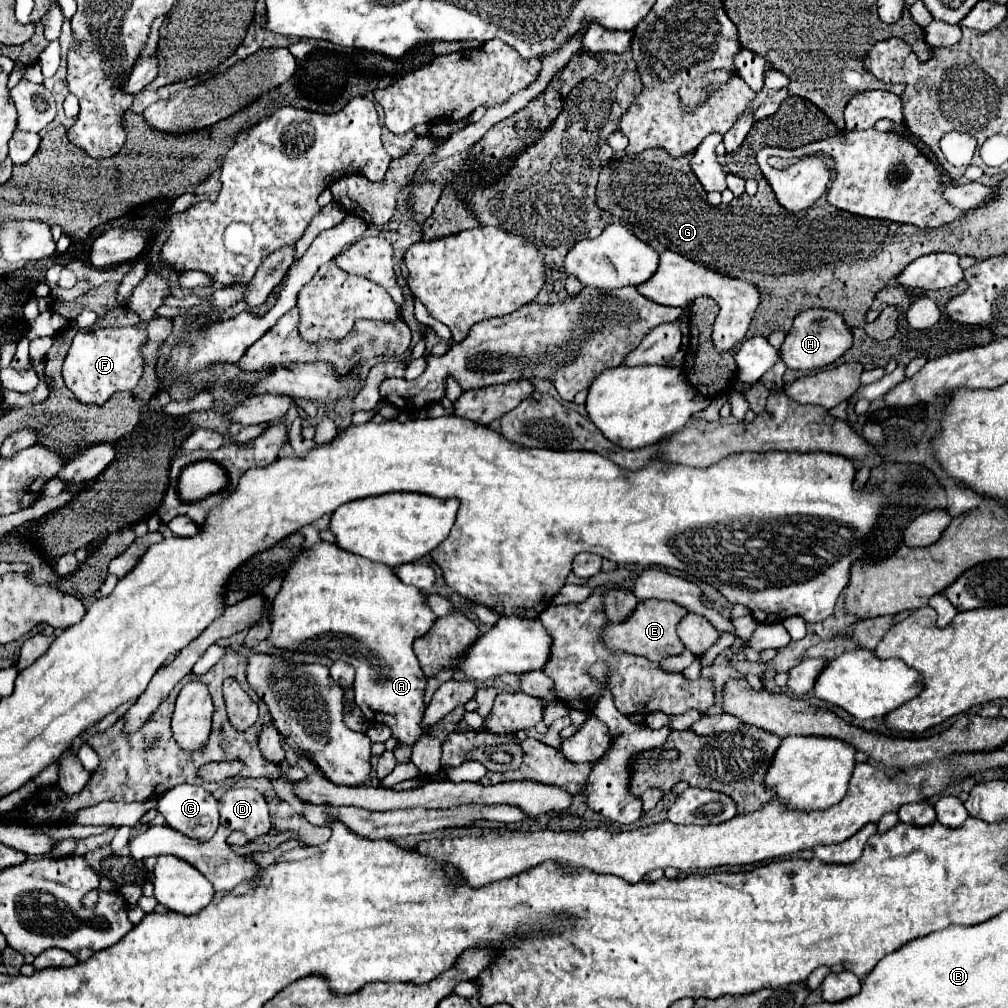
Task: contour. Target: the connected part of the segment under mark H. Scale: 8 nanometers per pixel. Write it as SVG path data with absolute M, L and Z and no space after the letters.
M812 309L812 311L802 311L796 319L792 329L786 335L784 345L780 347L782 351L782 361L786 363L788 369L798 369L798 371L812 371L824 365L834 363L840 355L844 355L852 347L852 331L844 323L842 315L836 315L832 309Z

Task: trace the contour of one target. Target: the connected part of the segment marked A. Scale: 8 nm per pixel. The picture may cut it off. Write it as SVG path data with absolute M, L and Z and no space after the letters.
M320 541L314 547L300 551L292 559L288 571L284 573L282 587L274 597L270 609L272 631L268 635L268 641L278 649L324 655L332 663L340 659L350 663L356 669L356 681L354 681L356 705L362 709L364 717L370 723L390 725L392 735L398 737L400 743L412 745L422 735L420 721L426 709L424 705L426 679L412 651L412 641L416 637L422 637L424 631L432 627L434 619L436 615L426 607L424 593L416 587L404 585L394 573L394 569L352 555L340 549L336 543Z

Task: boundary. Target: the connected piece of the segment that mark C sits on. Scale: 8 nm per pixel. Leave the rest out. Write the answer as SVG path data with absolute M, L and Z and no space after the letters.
M172 787L158 799L158 811L170 827L192 839L208 841L218 829L218 803L204 787Z

